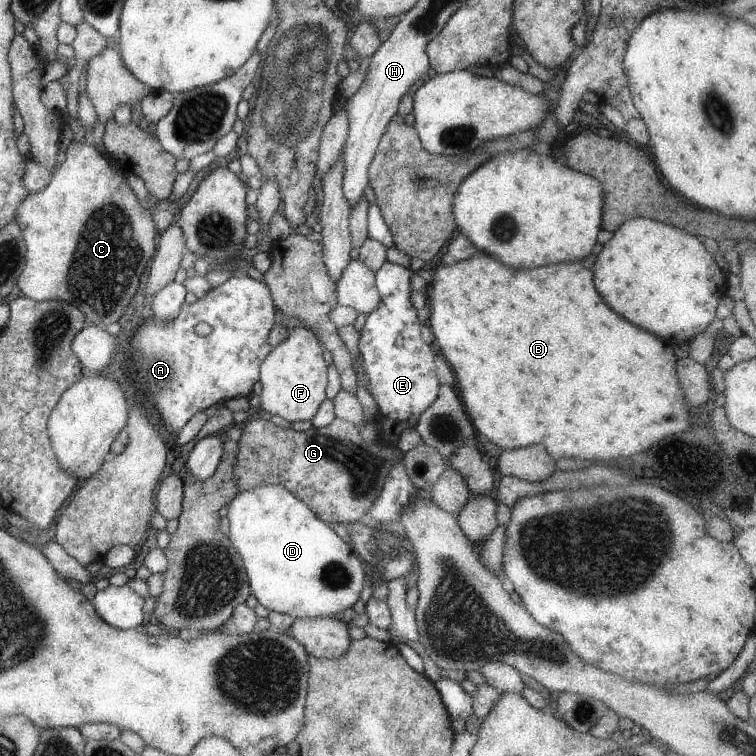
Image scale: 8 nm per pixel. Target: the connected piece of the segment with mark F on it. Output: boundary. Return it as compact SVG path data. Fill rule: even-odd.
M306 327L289 328L289 334L263 358L258 367L261 383L258 406L263 414L278 416L288 423L310 420L325 398L327 383L323 348Z

